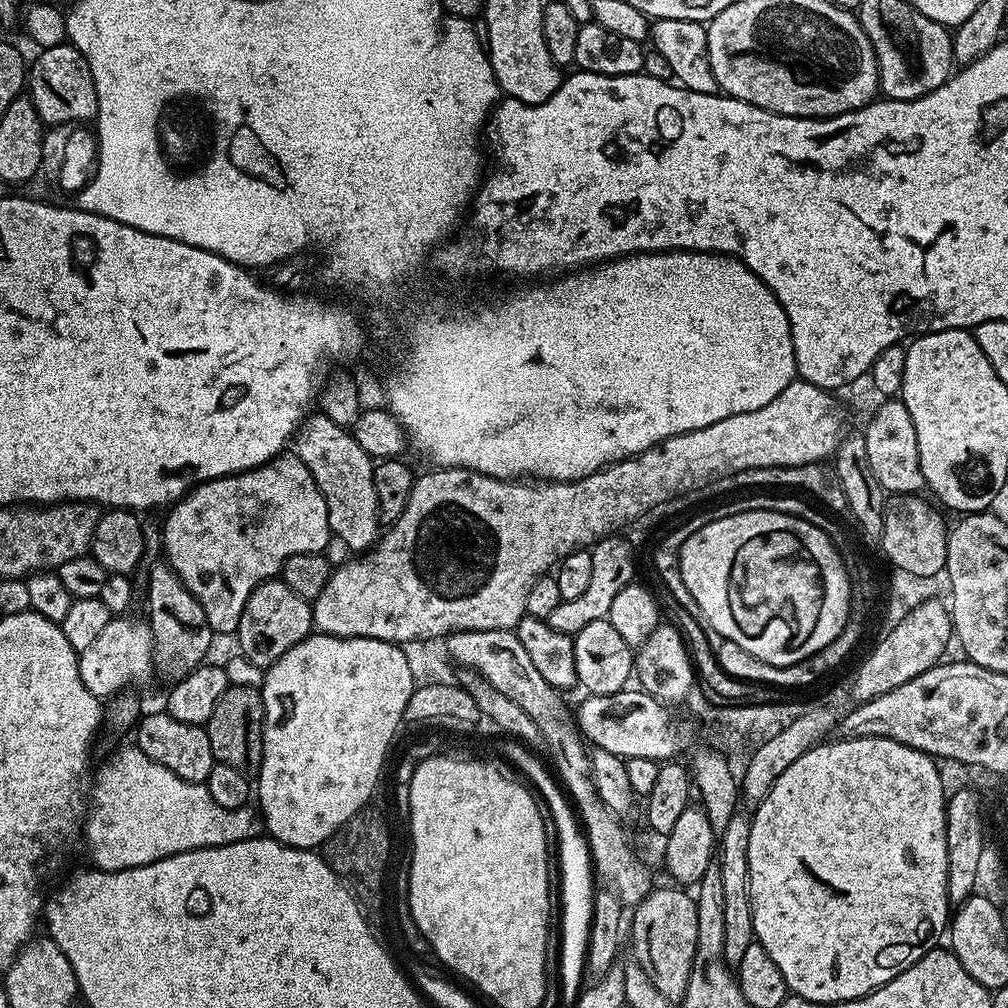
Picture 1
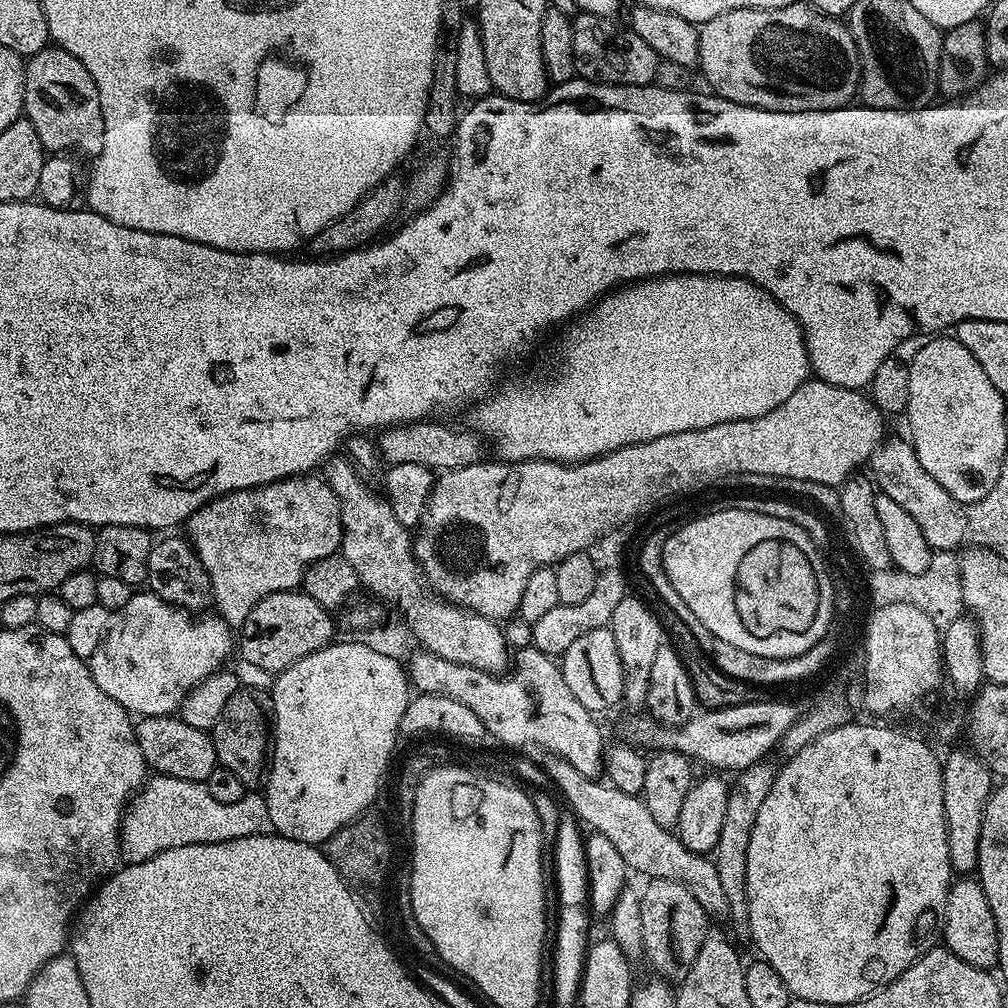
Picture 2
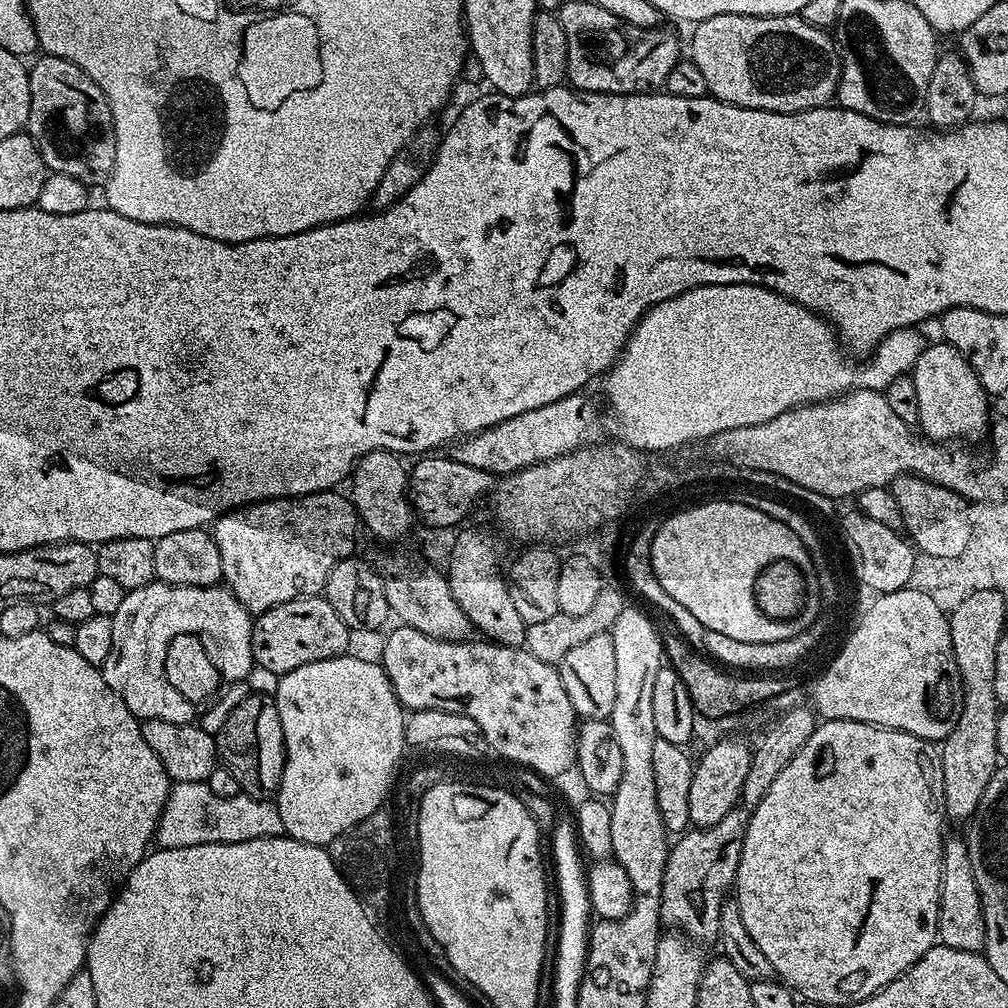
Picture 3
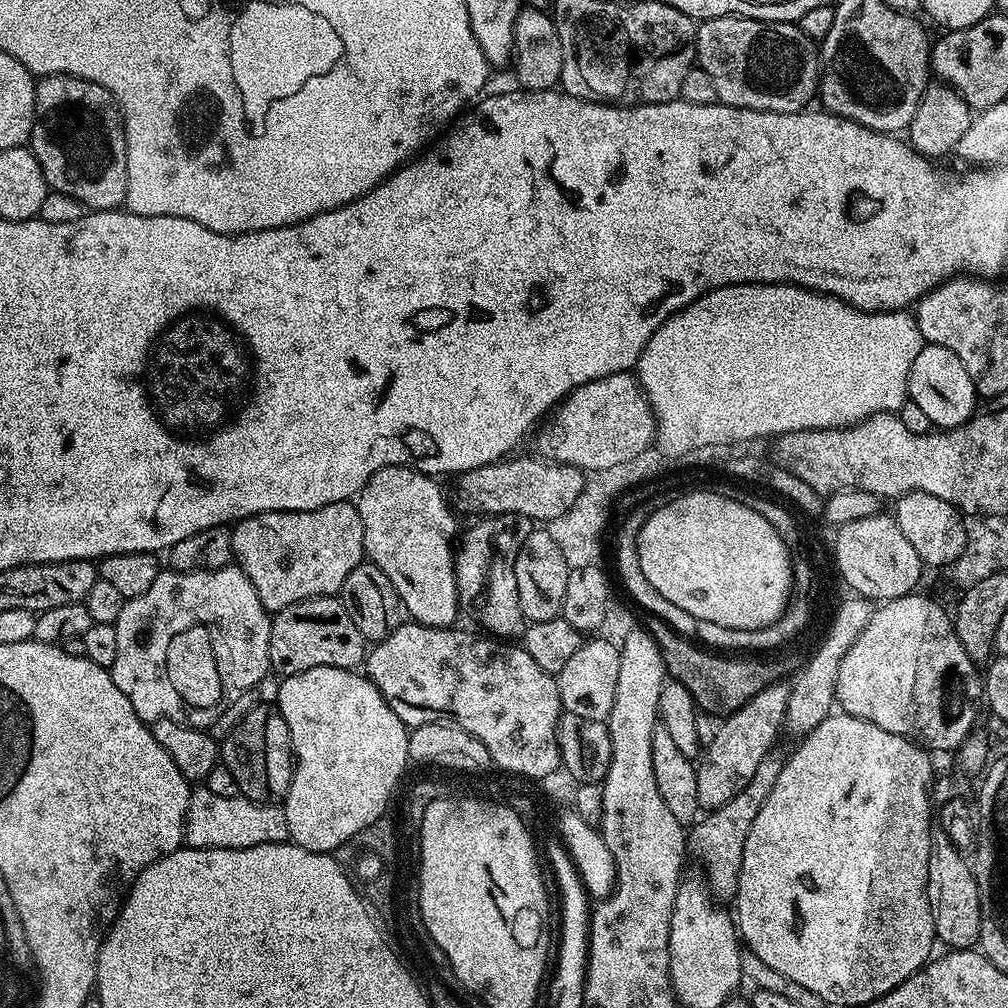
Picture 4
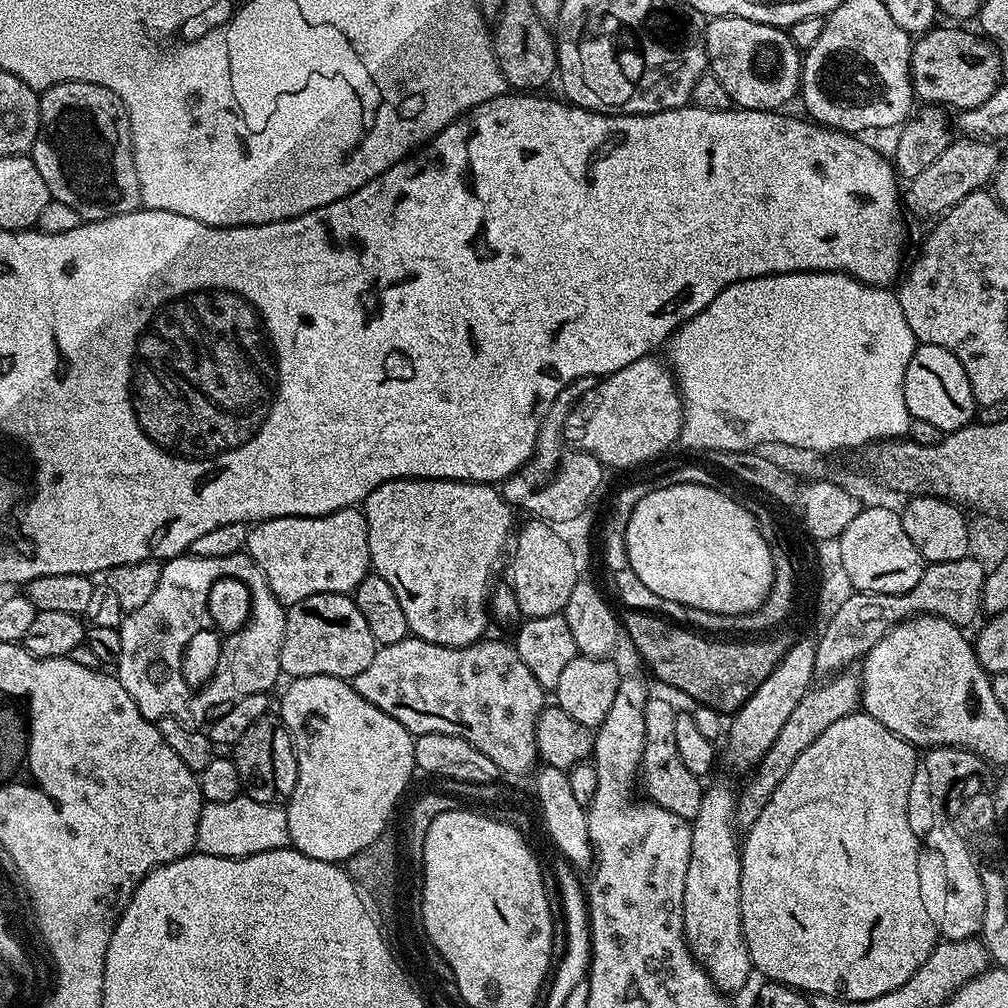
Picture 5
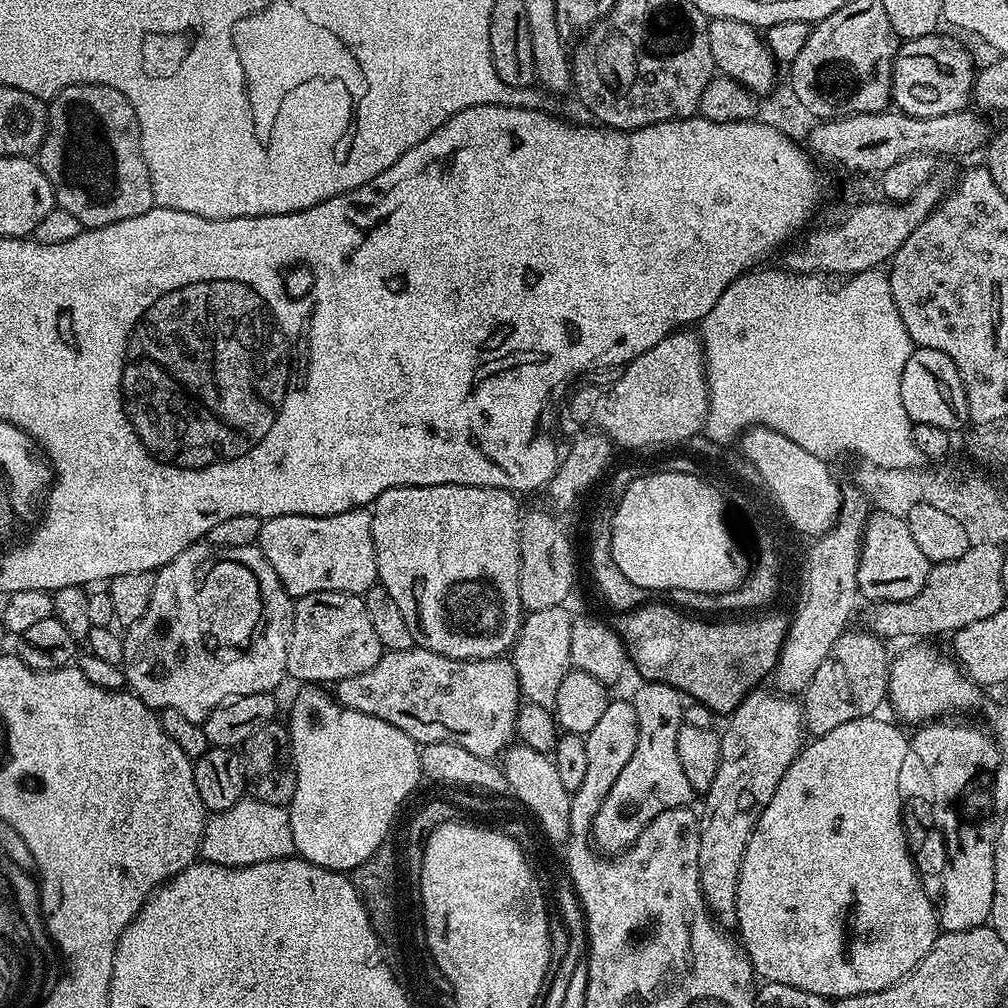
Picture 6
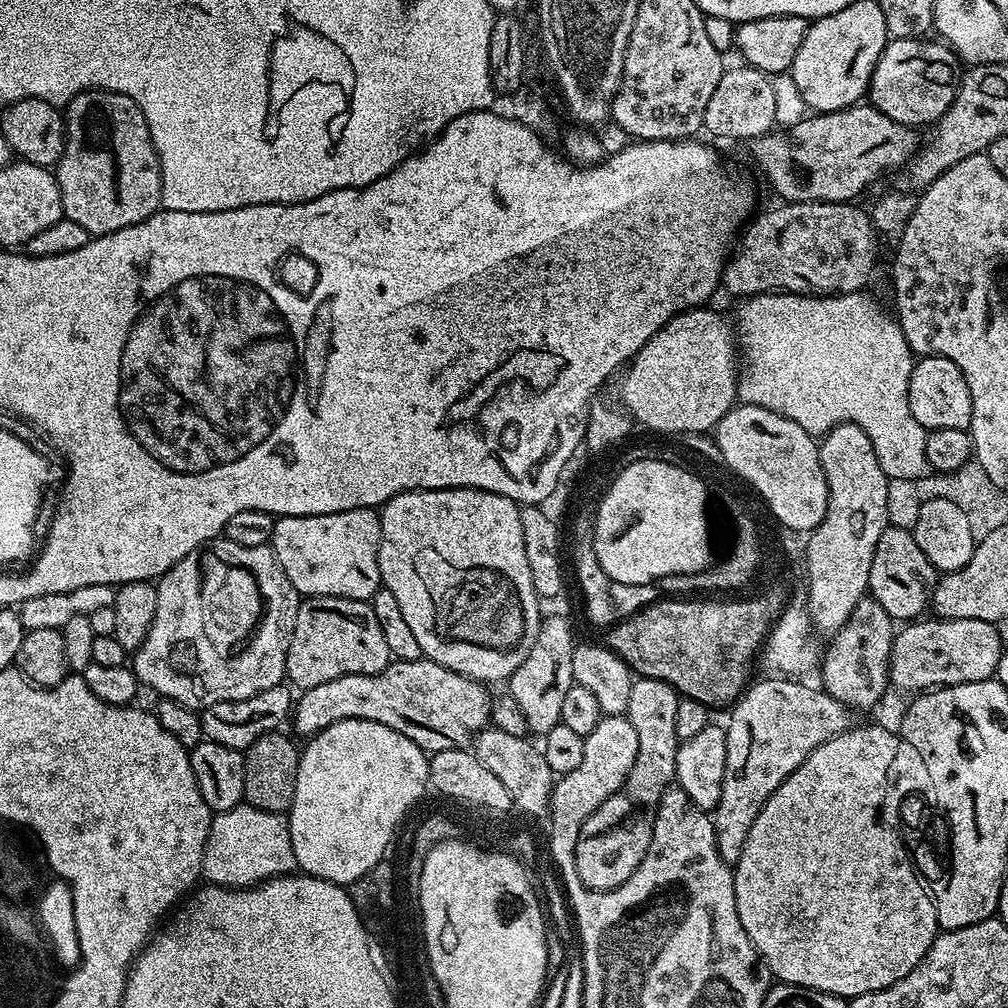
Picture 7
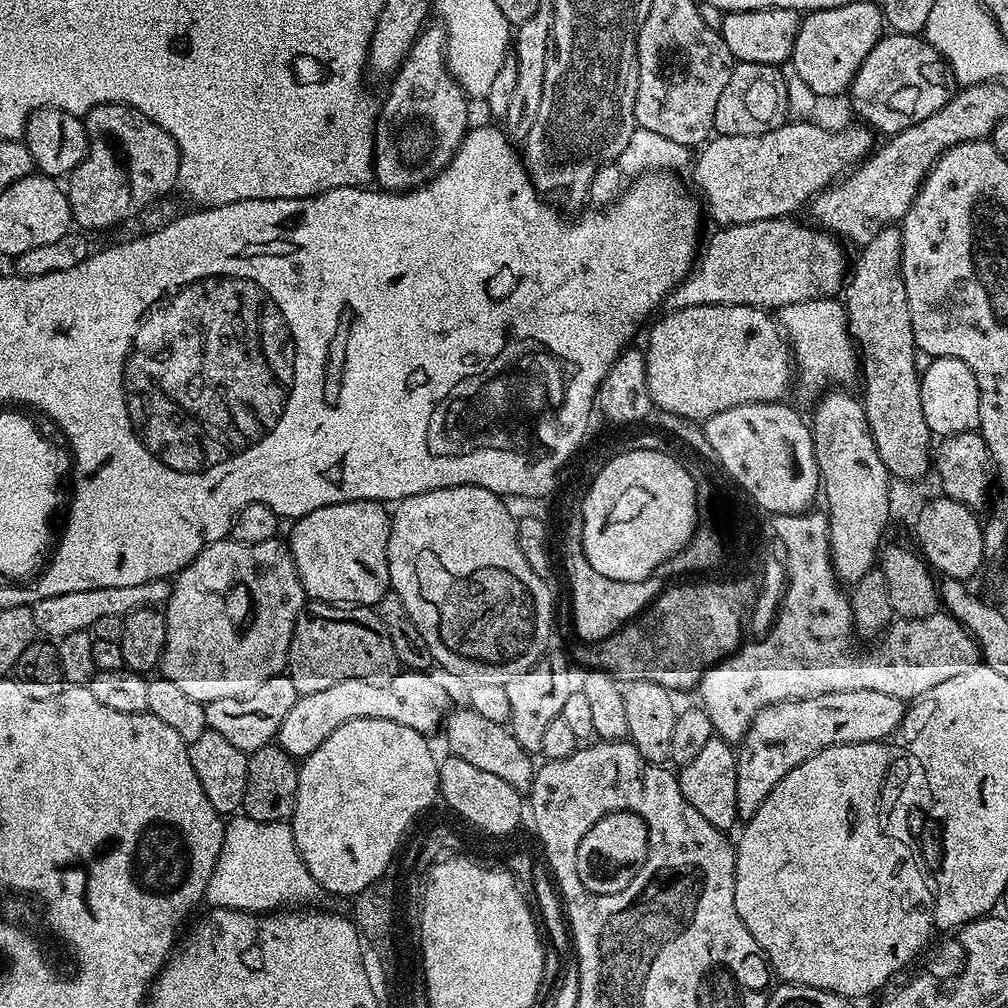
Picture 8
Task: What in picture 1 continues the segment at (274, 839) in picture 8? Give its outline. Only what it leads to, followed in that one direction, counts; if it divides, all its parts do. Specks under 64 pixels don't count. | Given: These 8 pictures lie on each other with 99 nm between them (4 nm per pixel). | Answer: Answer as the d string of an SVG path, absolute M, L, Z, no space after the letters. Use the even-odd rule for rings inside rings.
M135 746L122 749L101 770L100 777L96 780L96 792L104 796L104 808L96 812L97 824L87 825L86 836L88 832L88 844L92 847L93 858L96 859L95 867L101 872L137 868L190 850L217 848L243 840L254 840L265 831L264 817L255 807L218 806L218 802L210 798L207 783L186 782L178 778L178 774L170 774L166 766L158 766L158 762L146 758L146 754L142 754L142 750Z

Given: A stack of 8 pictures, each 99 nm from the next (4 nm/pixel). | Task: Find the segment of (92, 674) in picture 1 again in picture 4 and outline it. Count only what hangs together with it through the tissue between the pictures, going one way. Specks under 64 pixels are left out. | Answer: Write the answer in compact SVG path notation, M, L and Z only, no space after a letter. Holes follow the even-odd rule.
M235 563L194 572L161 570L146 594L124 601L122 614L118 614L115 623L118 654L110 671L114 686L130 698L130 706L134 706L138 718L151 722L158 718L174 720L183 717L186 708L168 684L164 670L168 641L182 628L198 627L197 620L208 620L212 612L240 612L240 630L244 630L244 638L248 638L248 630L256 630L258 624L264 624L262 620L270 615L262 606L262 598L258 598L258 590L254 590L250 578Z

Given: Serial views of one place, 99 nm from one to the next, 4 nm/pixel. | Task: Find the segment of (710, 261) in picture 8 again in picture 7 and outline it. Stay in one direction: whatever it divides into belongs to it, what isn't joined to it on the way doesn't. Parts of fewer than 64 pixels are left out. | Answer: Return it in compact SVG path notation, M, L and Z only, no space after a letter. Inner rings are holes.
M780 202L777 208L772 208L769 212L764 212L760 217L757 215L743 229L742 235L739 237L738 243L735 245L734 251L728 257L728 263L724 266L724 275L722 277L723 291L728 291L735 298L747 298L756 296L760 292L798 292L801 294L819 294L821 296L835 296L846 292L859 292L865 286L864 283L872 276L872 271L876 268L876 255L880 252L881 241L878 239L876 228L872 225L872 217L867 211L864 212L852 202L843 204L819 204L818 202Z

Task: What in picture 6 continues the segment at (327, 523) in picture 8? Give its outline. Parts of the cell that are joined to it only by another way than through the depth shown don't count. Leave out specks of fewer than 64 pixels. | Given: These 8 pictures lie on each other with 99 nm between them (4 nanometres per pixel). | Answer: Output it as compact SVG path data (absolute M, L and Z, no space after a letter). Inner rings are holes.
M367 507L337 516L275 516L261 523L258 547L293 598L315 592L363 594L377 583L372 514Z

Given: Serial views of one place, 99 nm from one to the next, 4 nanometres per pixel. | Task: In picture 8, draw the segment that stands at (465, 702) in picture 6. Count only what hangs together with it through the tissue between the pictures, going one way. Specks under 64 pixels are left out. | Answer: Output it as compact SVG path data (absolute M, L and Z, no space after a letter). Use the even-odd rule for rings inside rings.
M400 670L397 676L391 676L383 682L350 678L334 682L334 686L318 690L315 694L297 695L293 708L282 721L275 743L286 750L286 754L303 758L318 750L318 746L322 746L322 742L326 742L326 738L338 730L338 726L366 718L398 722L398 726L410 726L410 730L425 734L432 734L435 728L437 731L443 725L446 715L443 686L428 672Z

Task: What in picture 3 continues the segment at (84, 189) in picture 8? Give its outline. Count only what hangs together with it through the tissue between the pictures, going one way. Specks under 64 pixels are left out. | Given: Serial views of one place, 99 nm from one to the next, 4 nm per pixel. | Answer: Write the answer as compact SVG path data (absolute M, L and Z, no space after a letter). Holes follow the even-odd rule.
M47 54L29 67L30 118L26 131L40 151L49 173L66 174L78 182L103 185L114 170L114 118L106 94L74 62Z

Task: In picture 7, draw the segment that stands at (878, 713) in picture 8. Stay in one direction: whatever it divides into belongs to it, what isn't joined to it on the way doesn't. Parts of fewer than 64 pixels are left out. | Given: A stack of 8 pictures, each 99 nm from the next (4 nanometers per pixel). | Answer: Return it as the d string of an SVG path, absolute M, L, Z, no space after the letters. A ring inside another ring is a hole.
M768 678L772 680L757 679L751 686L745 688L744 695L736 701L731 709L732 717L724 728L726 734L726 775L722 778L722 798L718 798L718 806L711 813L712 825L716 831L716 841L720 856L728 865L735 865L742 854L742 846L746 846L746 838L750 834L750 826L754 826L754 818L762 810L762 806L778 790L778 786L822 742L834 738L840 732L847 732L853 727L853 709L847 708L838 702L823 687L811 688L808 684L800 684L796 678Z

